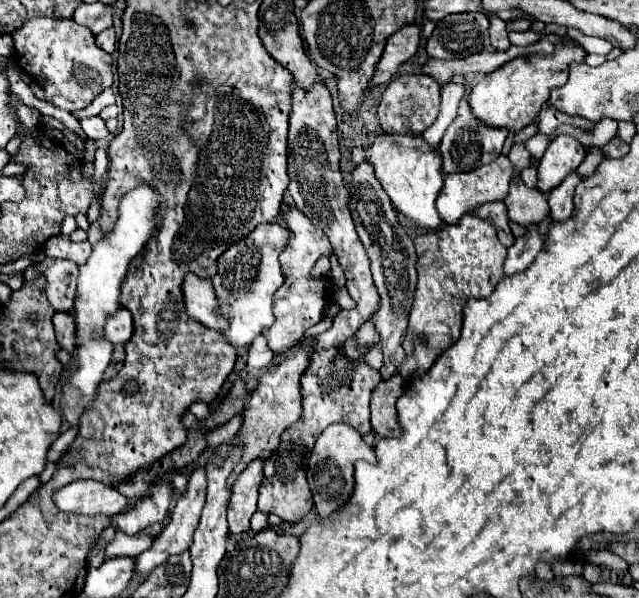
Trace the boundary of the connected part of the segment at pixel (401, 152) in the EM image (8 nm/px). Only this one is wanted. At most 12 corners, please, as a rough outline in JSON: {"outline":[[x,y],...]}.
{"outline":[[382,133],[366,161],[396,211],[442,225],[442,157],[422,135]]}

